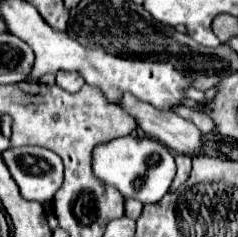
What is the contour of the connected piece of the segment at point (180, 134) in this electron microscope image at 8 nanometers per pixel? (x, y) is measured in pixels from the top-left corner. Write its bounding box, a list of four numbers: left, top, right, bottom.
[125,96,203,154]

